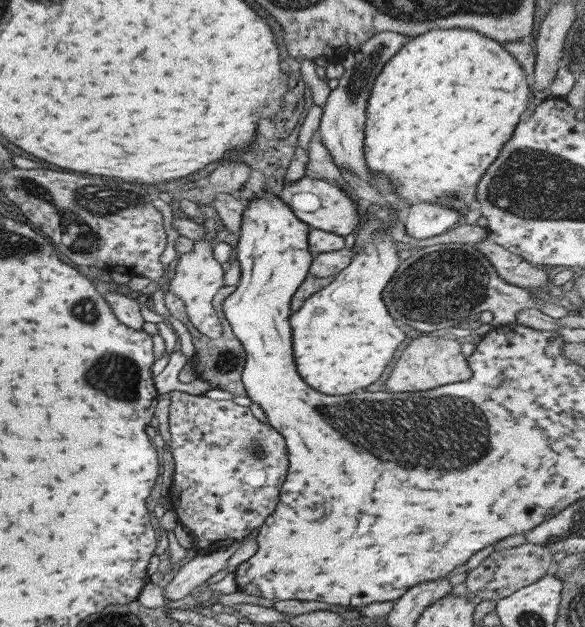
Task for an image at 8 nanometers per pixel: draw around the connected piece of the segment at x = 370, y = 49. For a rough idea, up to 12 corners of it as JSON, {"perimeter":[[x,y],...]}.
{"perimeter":[[382,32],[354,52],[321,107],[317,133],[336,166],[392,203],[395,184],[362,154],[365,110],[384,63],[409,39]]}

